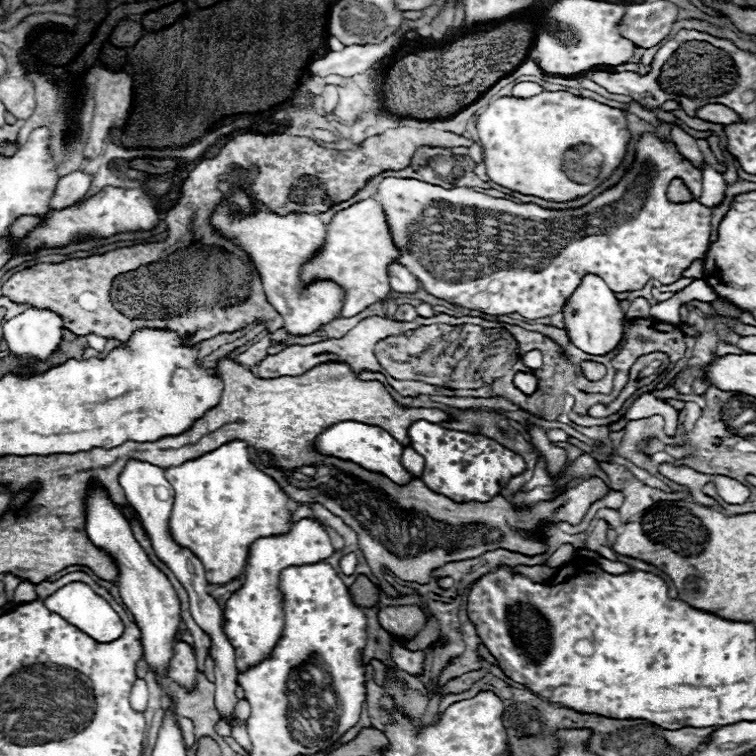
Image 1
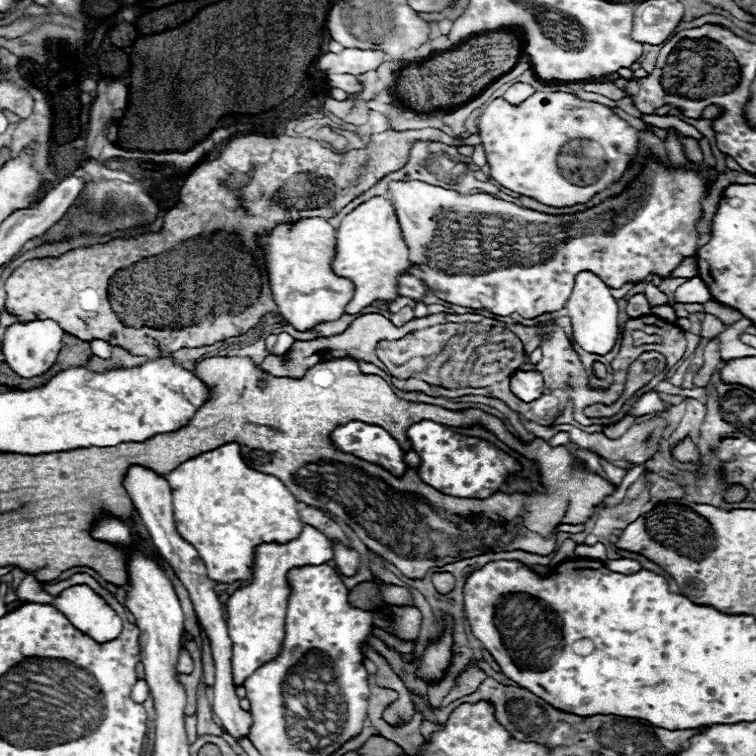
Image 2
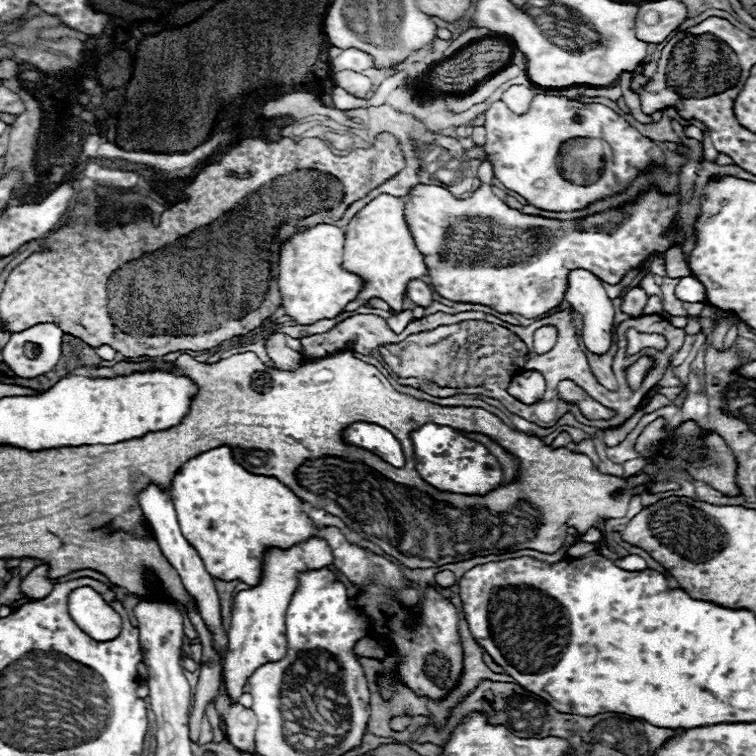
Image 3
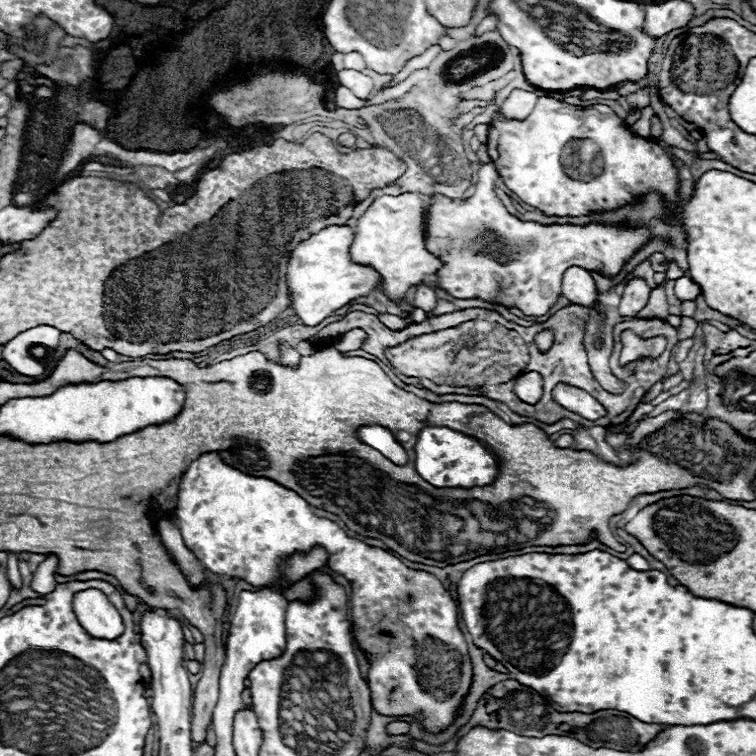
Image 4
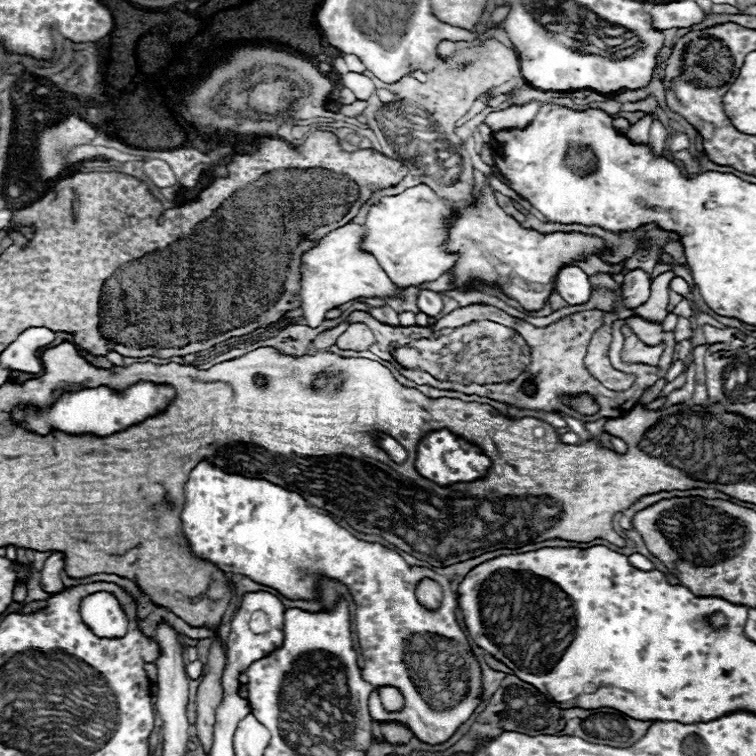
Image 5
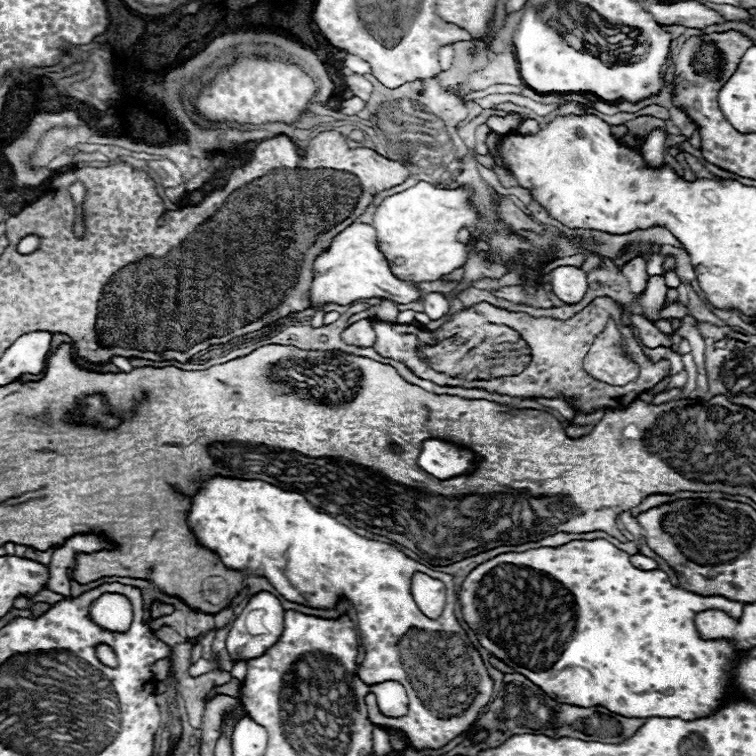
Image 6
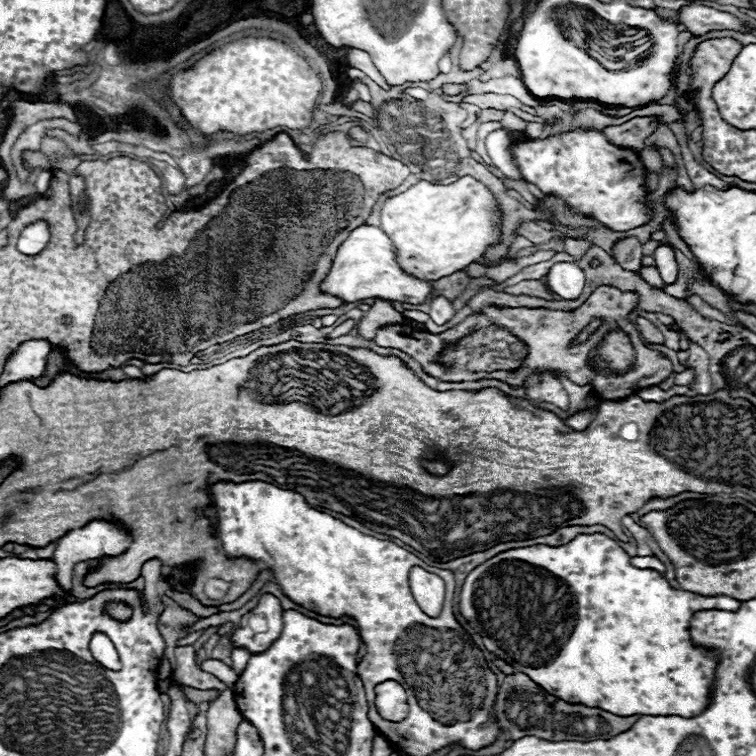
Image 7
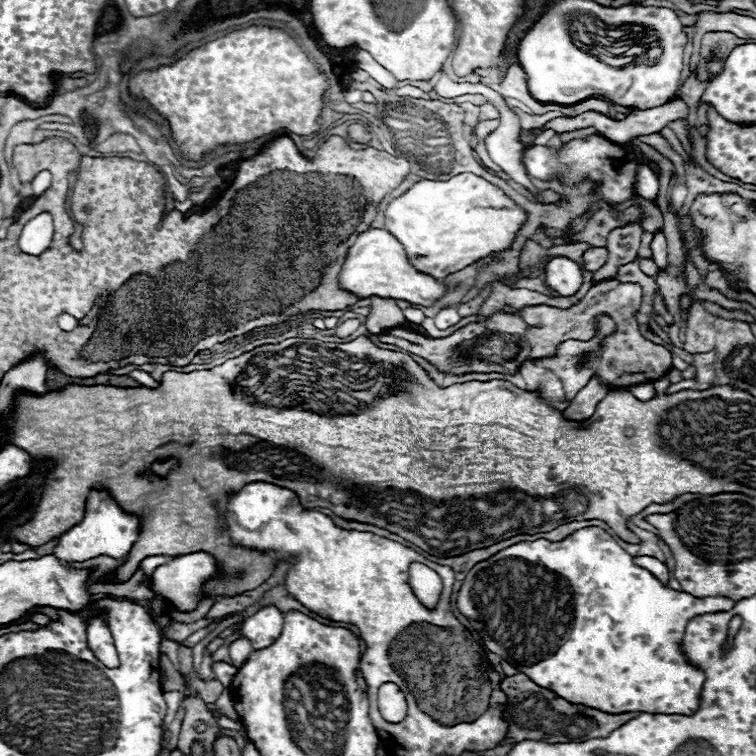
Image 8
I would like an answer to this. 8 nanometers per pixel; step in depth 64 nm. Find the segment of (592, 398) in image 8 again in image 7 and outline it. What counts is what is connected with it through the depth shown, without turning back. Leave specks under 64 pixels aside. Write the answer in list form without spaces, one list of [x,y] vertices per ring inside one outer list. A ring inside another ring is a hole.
[[[582,410],[582,412],[576,412],[576,414],[570,414],[566,420],[564,420],[568,426],[572,426],[574,430],[584,430],[590,422],[592,422],[592,412],[588,410]]]

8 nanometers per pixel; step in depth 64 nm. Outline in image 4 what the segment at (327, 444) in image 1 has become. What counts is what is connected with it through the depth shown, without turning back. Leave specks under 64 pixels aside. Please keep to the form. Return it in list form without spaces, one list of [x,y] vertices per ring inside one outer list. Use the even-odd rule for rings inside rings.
[[[364,426],[360,428],[360,440],[368,442],[368,446],[380,450],[388,460],[402,466],[408,462],[408,454],[402,448],[402,444],[394,438],[394,434],[388,428],[382,426]]]

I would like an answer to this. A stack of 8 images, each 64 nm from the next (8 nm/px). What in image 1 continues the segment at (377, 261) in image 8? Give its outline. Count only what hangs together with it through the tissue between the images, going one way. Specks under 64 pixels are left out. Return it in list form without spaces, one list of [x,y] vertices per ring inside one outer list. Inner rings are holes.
[[[238,188],[232,196],[232,202],[246,210],[246,218],[236,222],[228,216],[226,208],[218,208],[212,216],[212,224],[222,230],[226,236],[236,236],[246,254],[254,260],[264,292],[268,294],[268,302],[276,306],[278,314],[284,318],[284,328],[290,334],[312,334],[322,324],[340,316],[342,304],[346,300],[344,288],[334,280],[316,280],[310,286],[300,284],[300,272],[308,260],[324,246],[326,240],[326,224],[314,214],[288,214],[276,216],[270,212],[262,212],[250,200],[244,188]]]

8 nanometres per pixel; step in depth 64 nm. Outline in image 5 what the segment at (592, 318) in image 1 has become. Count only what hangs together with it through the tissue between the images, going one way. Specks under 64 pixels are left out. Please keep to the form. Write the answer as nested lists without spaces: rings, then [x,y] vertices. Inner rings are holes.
[[[564,266],[556,274],[556,292],[568,302],[568,304],[582,304],[590,298],[592,284],[586,272],[582,272],[578,266]]]

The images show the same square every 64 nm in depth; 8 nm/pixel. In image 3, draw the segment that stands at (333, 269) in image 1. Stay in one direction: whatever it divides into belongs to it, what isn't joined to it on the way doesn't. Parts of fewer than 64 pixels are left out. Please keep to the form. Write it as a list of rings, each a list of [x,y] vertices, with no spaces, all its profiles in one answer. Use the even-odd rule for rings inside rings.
[[[380,194],[350,220],[346,228],[344,268],[360,274],[366,280],[366,288],[358,294],[356,300],[346,305],[345,311],[352,312],[358,306],[366,304],[368,298],[376,296],[376,298],[386,300],[392,310],[402,312],[404,310],[402,302],[404,302],[408,282],[418,280],[424,274],[428,274],[424,256],[418,252],[412,232],[406,224],[404,206],[406,206],[406,198]]]

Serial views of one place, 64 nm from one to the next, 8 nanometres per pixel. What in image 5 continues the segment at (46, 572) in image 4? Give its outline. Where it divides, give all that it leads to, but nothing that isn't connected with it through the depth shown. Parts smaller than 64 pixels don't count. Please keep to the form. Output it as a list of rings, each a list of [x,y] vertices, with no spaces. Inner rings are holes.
[[[52,552],[52,556],[46,560],[44,568],[40,570],[40,584],[46,592],[56,594],[66,588],[62,582],[64,564],[66,564],[66,554],[62,554],[62,552]]]

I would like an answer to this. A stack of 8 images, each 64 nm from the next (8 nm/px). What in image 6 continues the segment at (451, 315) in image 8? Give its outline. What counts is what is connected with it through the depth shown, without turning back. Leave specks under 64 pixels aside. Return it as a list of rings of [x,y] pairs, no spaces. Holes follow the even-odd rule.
[[[438,292],[424,294],[422,302],[424,302],[424,312],[430,316],[430,320],[440,320],[450,312],[450,304],[444,294],[438,294]]]

